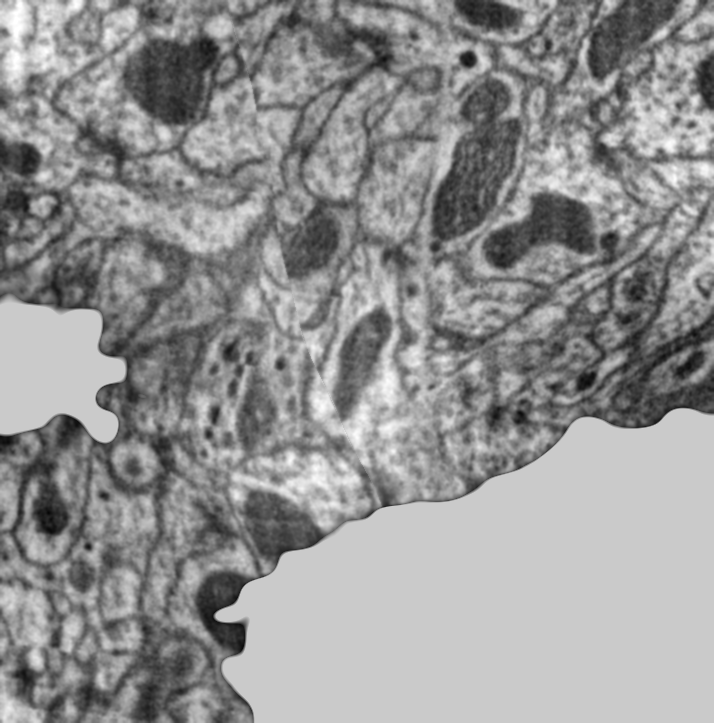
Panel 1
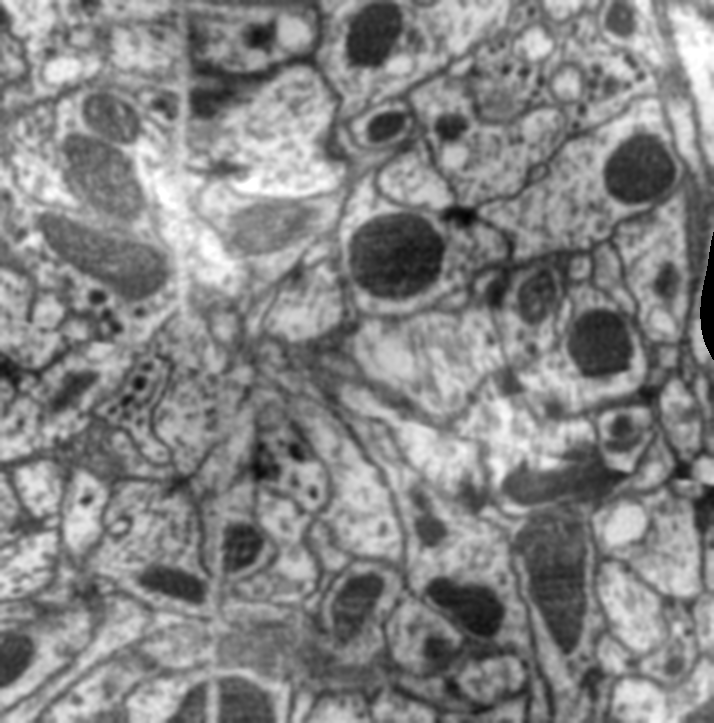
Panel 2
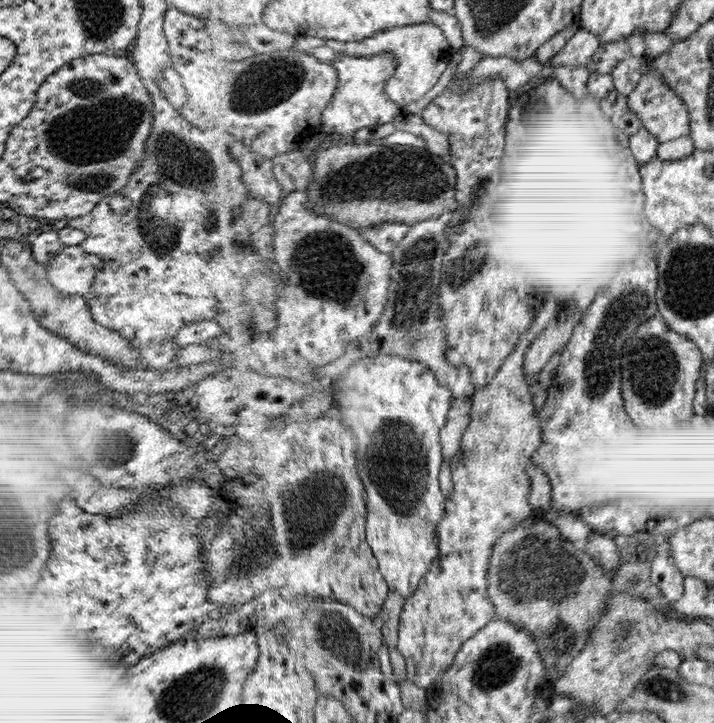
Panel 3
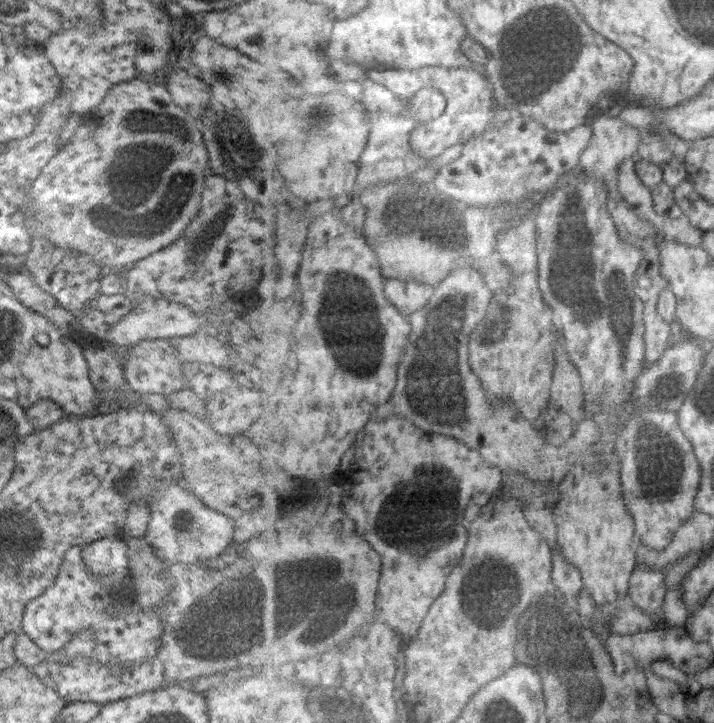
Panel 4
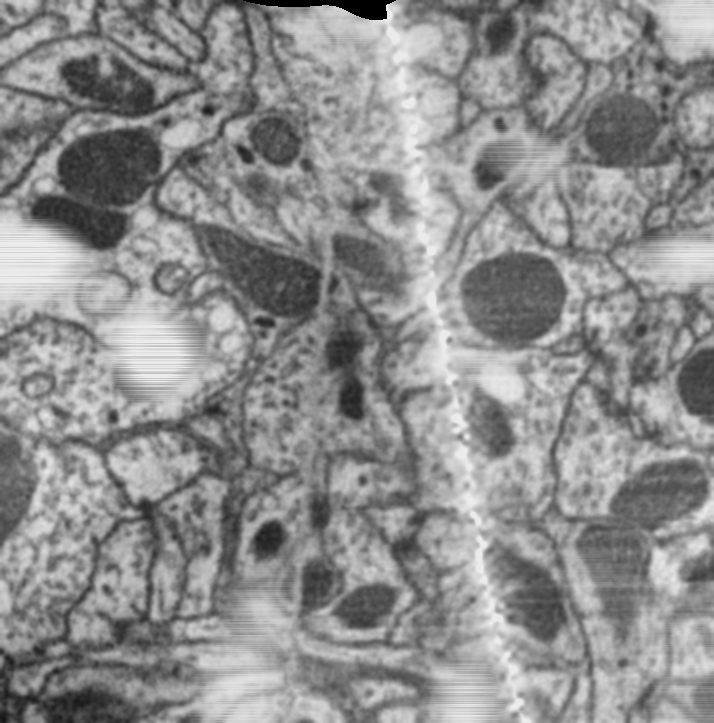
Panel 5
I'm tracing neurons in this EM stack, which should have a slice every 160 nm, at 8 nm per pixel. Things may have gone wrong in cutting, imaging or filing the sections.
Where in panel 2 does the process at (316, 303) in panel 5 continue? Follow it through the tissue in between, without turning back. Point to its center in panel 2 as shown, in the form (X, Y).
(114, 266)

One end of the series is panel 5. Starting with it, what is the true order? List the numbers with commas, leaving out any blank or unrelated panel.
5, 2, 1, 4, 3

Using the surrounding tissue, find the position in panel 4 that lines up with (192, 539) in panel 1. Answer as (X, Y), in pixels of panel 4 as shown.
(517, 512)

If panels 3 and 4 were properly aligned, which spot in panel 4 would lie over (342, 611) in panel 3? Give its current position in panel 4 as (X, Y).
(329, 674)

